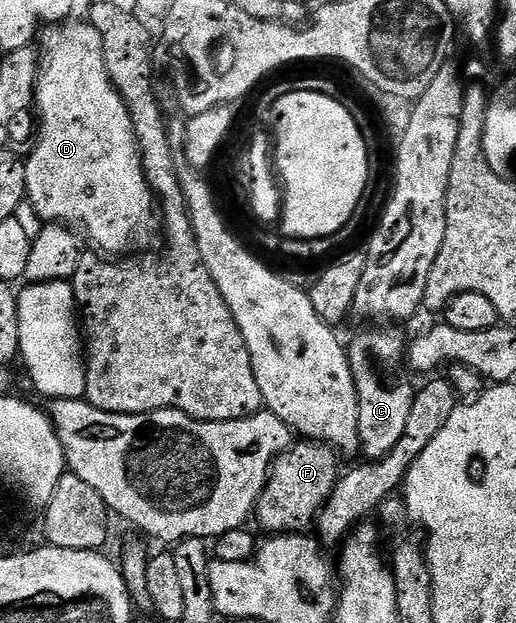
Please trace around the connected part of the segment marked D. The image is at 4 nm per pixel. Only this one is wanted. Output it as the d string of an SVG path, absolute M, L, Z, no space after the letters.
M73 19L68 23L61 23L56 27L46 28L40 34L35 109L39 114L39 136L36 138L36 141L38 141L37 146L33 149L33 154L27 157L25 161L25 195L28 204L33 204L34 211L42 217L42 222L56 223L66 227L78 227L77 225L82 225L85 228L86 235L89 236L90 243L98 245L98 247L93 247L96 247L102 254L108 255L113 259L124 258L126 255L132 254L129 253L132 249L137 248L139 245L147 244L153 237L153 231L156 227L158 230L159 227L159 217L155 212L155 198L141 166L141 152L137 149L137 137L133 134L131 115L127 111L127 107L123 103L119 91L109 81L107 65L103 63L103 39L99 39L99 31L95 31L93 25L81 19Z

